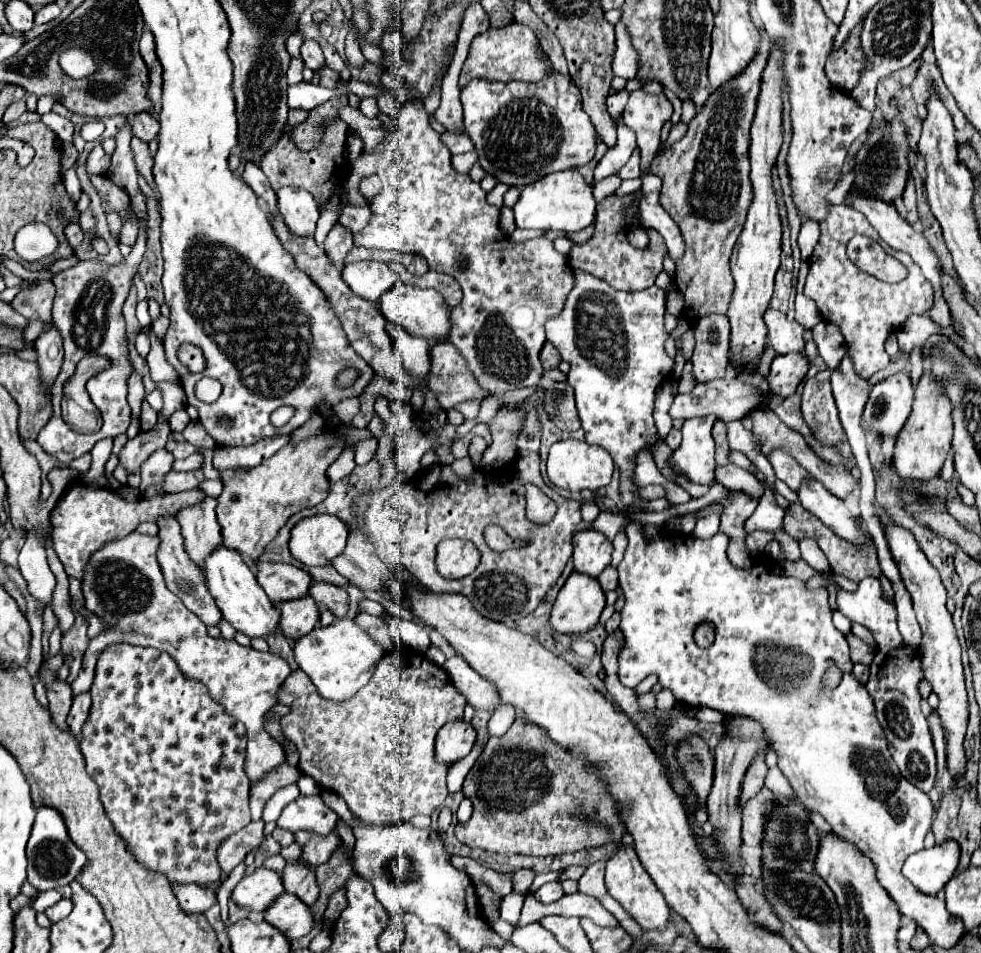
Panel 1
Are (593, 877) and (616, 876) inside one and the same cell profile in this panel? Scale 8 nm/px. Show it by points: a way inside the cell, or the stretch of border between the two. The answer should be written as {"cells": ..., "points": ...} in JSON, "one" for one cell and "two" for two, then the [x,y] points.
{"cells":"two","points":[[606,861],[604,882],[609,895],[614,897],[625,908],[625,911],[642,927],[642,930]]}

